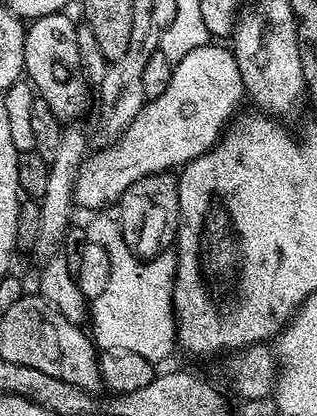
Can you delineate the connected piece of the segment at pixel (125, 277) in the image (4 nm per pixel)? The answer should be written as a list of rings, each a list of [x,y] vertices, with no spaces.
[[[124,243],[117,253],[113,249],[105,249],[108,253],[109,273],[107,287],[92,298],[89,303],[89,324],[91,323],[91,337],[100,349],[111,347],[126,348],[142,355],[148,361],[163,363],[170,358],[170,353],[161,353],[161,345],[149,345],[153,337],[165,337],[165,252],[152,259],[142,259],[133,253],[128,244]]]

